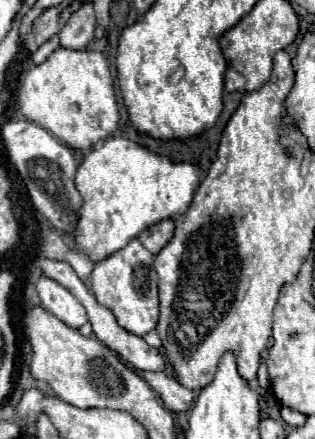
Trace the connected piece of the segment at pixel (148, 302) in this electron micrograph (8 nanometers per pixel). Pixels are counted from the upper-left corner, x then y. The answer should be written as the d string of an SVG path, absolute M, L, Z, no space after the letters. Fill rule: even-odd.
M132 238L128 246L110 254L92 270L92 292L96 300L112 310L122 328L136 336L142 336L148 330L156 328L158 322L158 278L152 268L152 260L154 256L142 246L142 242L138 238Z

